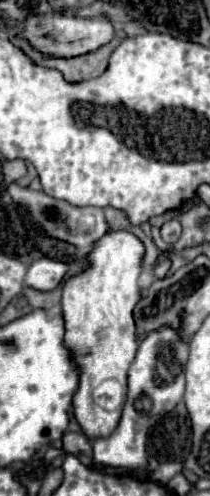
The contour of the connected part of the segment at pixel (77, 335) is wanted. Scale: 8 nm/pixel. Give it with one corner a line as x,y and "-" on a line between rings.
109,229
87,255
89,267
69,277
63,285
61,305
67,329
65,343
73,351
77,367
81,357
81,379
79,391
73,399
73,409
83,433
89,437
109,435
121,417
123,397
117,397
115,407
101,405
95,401
95,389
109,379
117,381
123,387
123,393
127,389
127,369
139,347
133,309
143,299
139,287
143,257
145,245
131,231

